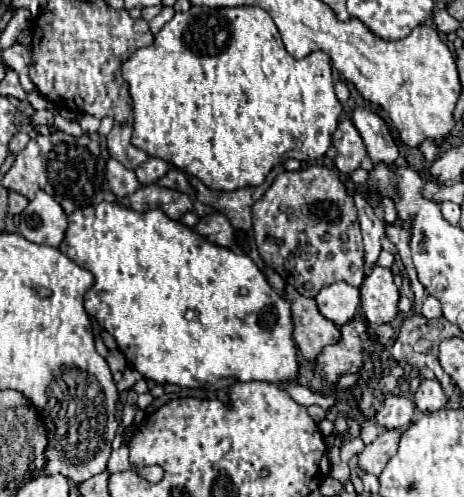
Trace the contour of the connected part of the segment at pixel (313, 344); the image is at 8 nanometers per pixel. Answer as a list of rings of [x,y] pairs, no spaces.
[[[287,285],[287,297],[293,309],[293,337],[297,341],[297,347],[307,361],[317,361],[325,345],[335,345],[341,341],[339,327],[319,313],[315,299],[303,297],[291,285]]]

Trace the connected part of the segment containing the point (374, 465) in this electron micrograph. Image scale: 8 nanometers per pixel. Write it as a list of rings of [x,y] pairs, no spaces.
[[[403,429],[383,431],[371,445],[367,445],[359,453],[359,467],[365,469],[367,473],[373,473],[373,475],[379,477],[383,467],[387,465],[387,461],[395,455],[401,435],[403,435]]]

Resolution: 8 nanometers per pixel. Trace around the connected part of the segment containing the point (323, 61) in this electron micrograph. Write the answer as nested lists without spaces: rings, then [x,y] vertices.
[[[191,7],[187,13],[175,13],[175,17],[163,25],[163,29],[155,35],[153,45],[137,49],[125,63],[123,63],[123,79],[129,83],[129,95],[133,99],[133,139],[131,143],[139,149],[143,149],[151,157],[159,157],[177,169],[185,171],[187,175],[193,175],[201,179],[209,189],[217,191],[235,191],[241,187],[261,185],[265,181],[265,175],[285,159],[297,159],[303,163],[315,161],[323,157],[331,145],[331,135],[337,129],[337,119],[341,115],[341,103],[335,97],[333,91],[333,75],[331,75],[331,59],[323,51],[315,51],[307,55],[305,59],[297,61],[293,59],[283,41],[281,35],[273,23],[273,19],[261,9],[261,7]]]

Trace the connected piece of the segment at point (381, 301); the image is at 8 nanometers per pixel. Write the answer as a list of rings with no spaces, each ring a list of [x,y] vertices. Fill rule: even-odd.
[[[375,265],[361,285],[361,309],[369,323],[389,323],[397,315],[399,291],[389,269]]]

